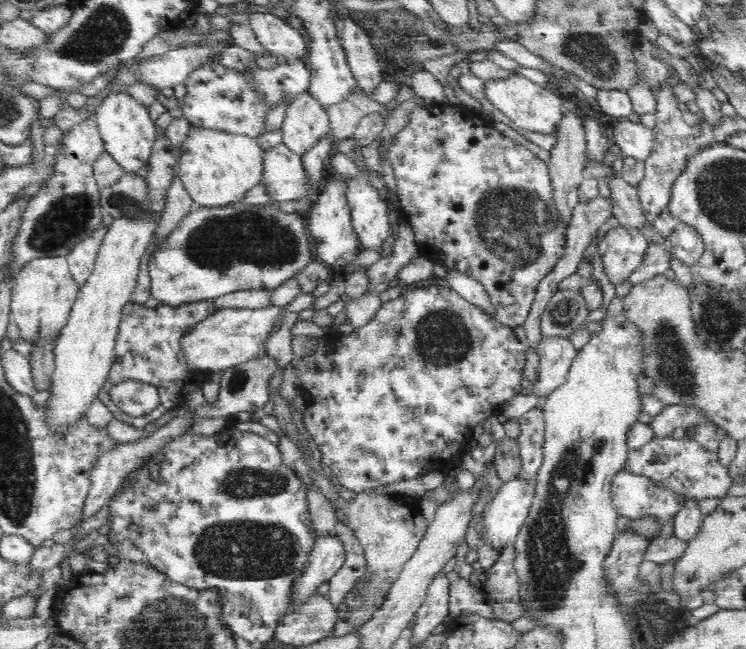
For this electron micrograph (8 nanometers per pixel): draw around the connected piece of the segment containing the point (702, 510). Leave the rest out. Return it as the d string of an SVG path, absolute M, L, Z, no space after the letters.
M706 496L706 498L686 498L678 514L673 517L674 535L686 542L694 540L702 525L705 515L711 515L723 498L719 496Z

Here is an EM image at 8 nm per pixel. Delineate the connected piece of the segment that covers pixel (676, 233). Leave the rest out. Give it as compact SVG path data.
M678 223L668 236L673 253L685 265L694 266L705 251L703 236L693 226Z

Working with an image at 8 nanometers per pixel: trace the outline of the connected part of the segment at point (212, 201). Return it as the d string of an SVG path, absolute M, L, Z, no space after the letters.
M204 127L192 130L180 148L178 176L195 202L195 207L216 208L244 200L246 193L262 182L264 149L256 137L231 134Z

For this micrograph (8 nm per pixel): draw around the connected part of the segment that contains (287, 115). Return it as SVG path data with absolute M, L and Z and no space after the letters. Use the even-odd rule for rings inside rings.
M308 86L287 104L279 132L283 144L302 155L325 134L328 126L327 109Z

